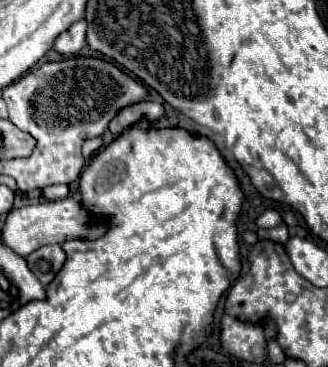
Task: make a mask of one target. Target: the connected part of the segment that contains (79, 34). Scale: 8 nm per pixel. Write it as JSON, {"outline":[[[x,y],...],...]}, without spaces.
{"outline":[[[85,19],[73,23],[69,27],[69,31],[63,31],[57,41],[55,41],[55,51],[59,51],[61,55],[79,55],[79,51],[87,45],[85,41],[85,31],[87,31],[87,25],[85,25]]]}

